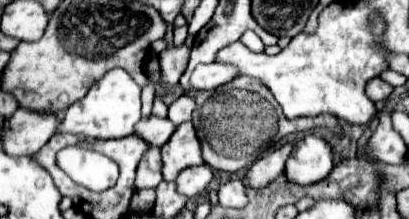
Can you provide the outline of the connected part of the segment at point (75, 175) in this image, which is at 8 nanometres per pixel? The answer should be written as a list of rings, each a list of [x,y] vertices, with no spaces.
[[[66,147],[56,155],[56,163],[74,183],[90,191],[110,189],[118,179],[118,165],[90,149]]]

